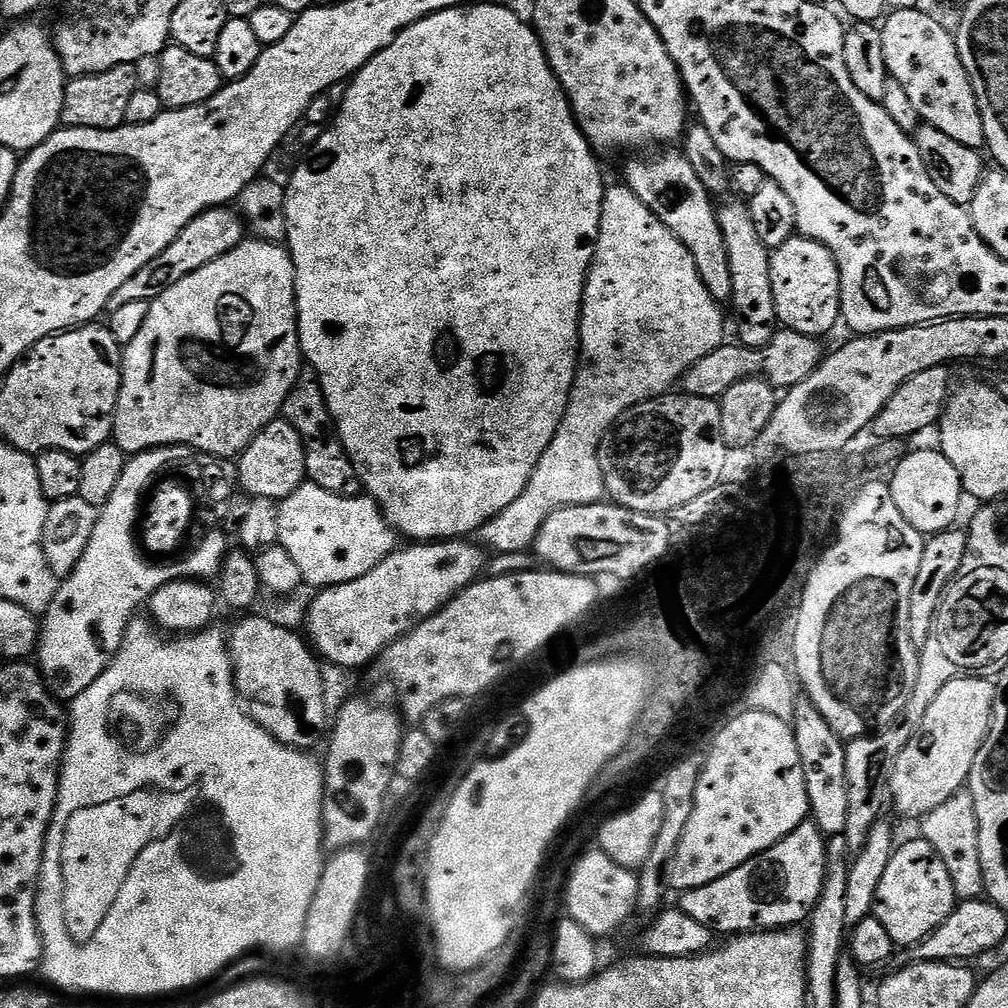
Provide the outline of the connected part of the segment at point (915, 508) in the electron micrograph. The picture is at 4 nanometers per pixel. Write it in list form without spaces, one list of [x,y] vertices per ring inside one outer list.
[[[924,448],[921,452],[909,451],[890,472],[894,506],[898,506],[898,510],[902,510],[902,518],[906,518],[906,522],[910,522],[910,526],[922,534],[947,532],[953,527],[957,523],[956,515],[960,512],[962,497],[958,470],[954,470],[950,458],[946,458],[943,452],[932,448]]]

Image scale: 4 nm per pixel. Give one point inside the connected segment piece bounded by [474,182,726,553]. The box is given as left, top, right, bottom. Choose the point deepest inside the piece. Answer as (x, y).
(646, 317)

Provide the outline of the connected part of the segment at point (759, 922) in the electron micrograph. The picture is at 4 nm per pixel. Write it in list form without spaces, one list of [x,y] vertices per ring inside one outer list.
[[[805,822],[762,854],[758,854],[742,866],[730,870],[730,874],[726,874],[706,886],[698,886],[683,893],[679,897],[681,900],[678,901],[678,907],[681,912],[694,918],[694,922],[706,926],[714,934],[720,934],[720,932],[747,934],[761,930],[788,930],[793,926],[803,925],[811,916],[812,908],[822,894],[827,865],[828,846],[824,833],[820,831],[817,824]]]

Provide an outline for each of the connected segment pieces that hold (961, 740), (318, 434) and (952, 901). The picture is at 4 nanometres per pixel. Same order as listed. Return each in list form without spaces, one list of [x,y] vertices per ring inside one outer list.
[[[964,674],[959,680],[946,682],[946,686],[938,690],[934,702],[930,702],[926,718],[922,718],[906,750],[902,750],[902,754],[896,759],[892,771],[890,800],[893,805],[896,803],[896,808],[902,815],[916,816],[915,818],[929,816],[934,810],[938,810],[938,806],[942,806],[942,802],[955,796],[967,785],[974,758],[978,758],[978,750],[988,736],[988,727],[992,724],[992,707],[996,701],[996,684],[980,679],[984,678],[976,674]]]
[[[310,366],[301,371],[296,385],[290,390],[284,403],[282,418],[286,422],[290,422],[290,426],[294,426],[294,430],[298,430],[298,434],[302,438],[306,454],[307,479],[311,483],[322,486],[322,490],[330,490],[330,494],[361,495],[361,482],[356,477],[356,471],[346,454],[344,444],[336,434],[336,425],[333,424],[332,415],[326,406],[320,377]]]
[[[922,838],[915,839],[901,843],[892,853],[871,910],[871,915],[886,926],[893,945],[900,947],[901,944],[908,949],[921,944],[934,929],[942,926],[958,903],[954,882],[950,882],[950,870],[946,870],[946,862],[938,858],[938,850]]]

